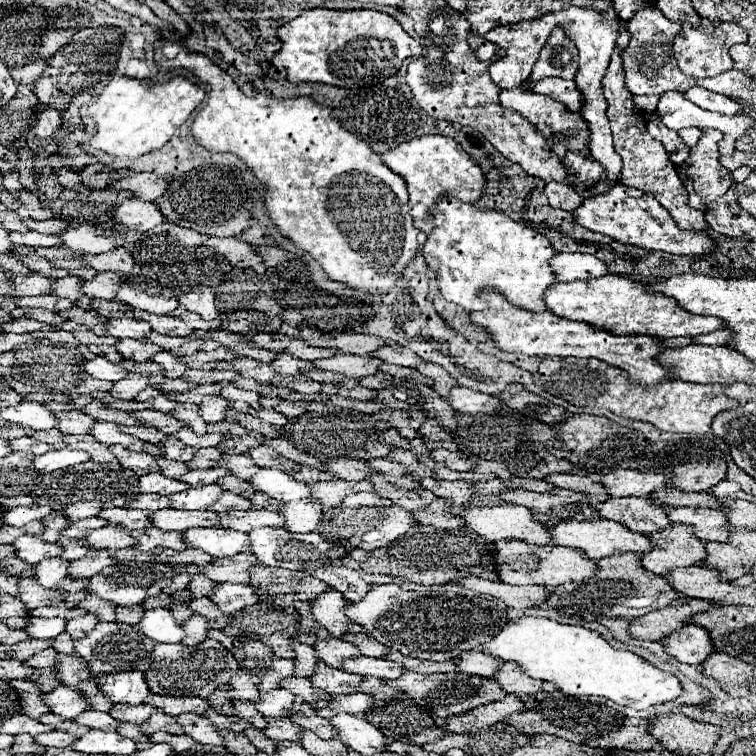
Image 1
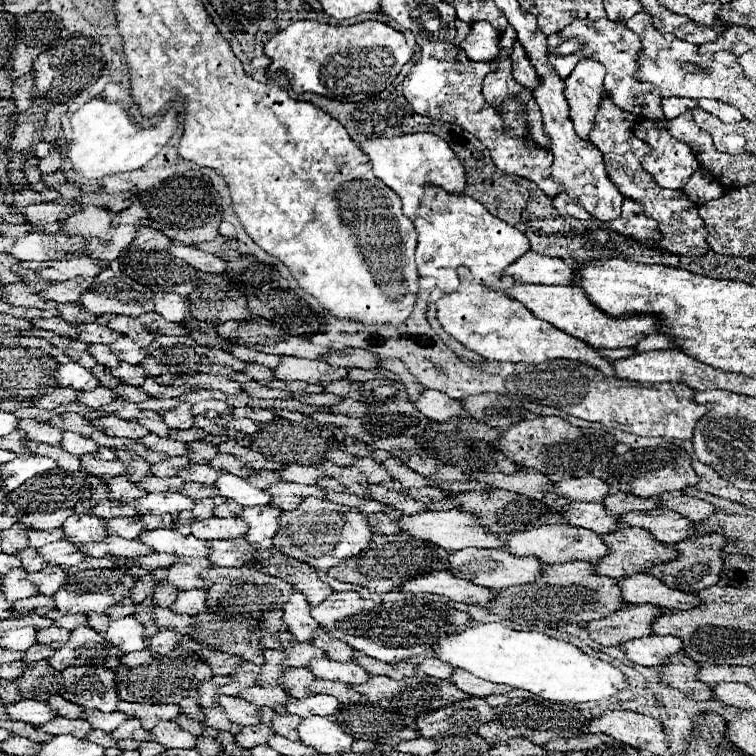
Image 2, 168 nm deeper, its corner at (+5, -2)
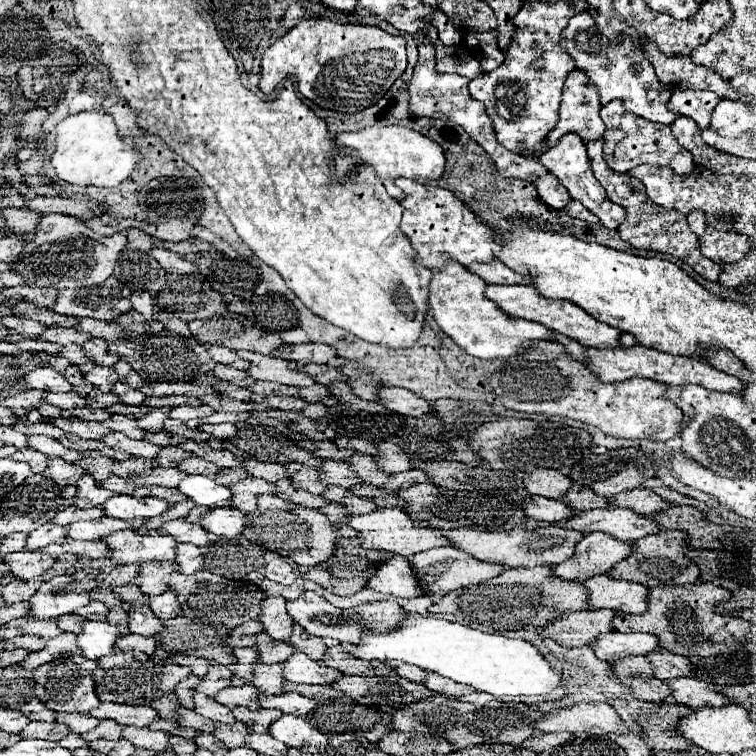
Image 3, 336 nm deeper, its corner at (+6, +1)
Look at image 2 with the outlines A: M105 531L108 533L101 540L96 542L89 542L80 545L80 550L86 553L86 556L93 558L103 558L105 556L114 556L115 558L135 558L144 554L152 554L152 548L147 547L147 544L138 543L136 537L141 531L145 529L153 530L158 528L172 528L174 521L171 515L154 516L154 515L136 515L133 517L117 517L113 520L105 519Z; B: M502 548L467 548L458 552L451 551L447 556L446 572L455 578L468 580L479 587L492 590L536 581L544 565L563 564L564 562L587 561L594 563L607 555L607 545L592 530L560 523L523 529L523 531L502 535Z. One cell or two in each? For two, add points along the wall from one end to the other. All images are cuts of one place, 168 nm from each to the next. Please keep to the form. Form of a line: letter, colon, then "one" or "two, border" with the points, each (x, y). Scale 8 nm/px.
A: two, border (108, 535), (113, 534), (135, 539)
B: two, border (504, 547), (512, 555), (533, 555), (543, 565)

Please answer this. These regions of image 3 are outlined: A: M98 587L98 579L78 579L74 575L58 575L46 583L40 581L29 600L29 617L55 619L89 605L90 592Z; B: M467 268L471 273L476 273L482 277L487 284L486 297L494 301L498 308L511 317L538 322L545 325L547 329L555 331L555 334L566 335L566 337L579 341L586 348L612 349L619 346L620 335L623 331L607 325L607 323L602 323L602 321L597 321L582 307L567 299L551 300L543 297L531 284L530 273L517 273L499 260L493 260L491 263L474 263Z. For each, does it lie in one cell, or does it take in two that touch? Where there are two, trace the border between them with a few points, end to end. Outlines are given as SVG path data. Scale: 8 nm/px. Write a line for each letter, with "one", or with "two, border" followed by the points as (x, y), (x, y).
A: one
B: two, border (487, 284), (509, 284), (530, 284)

